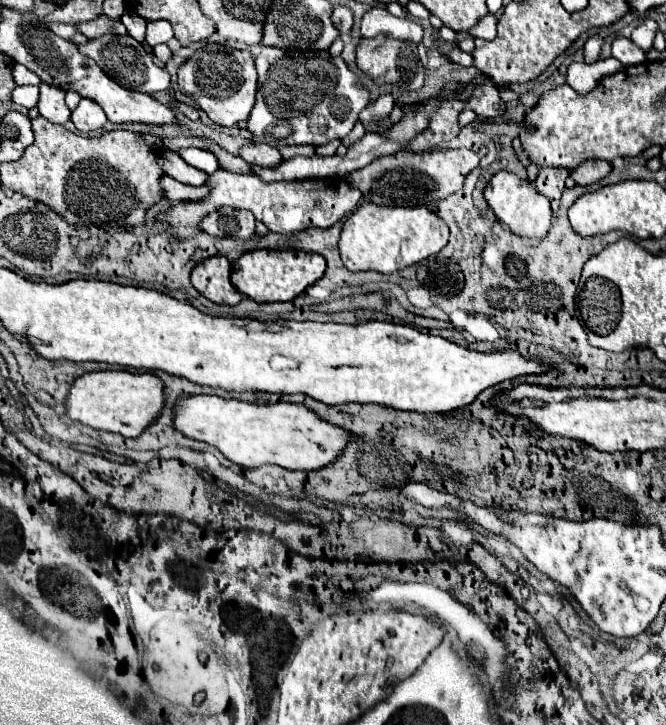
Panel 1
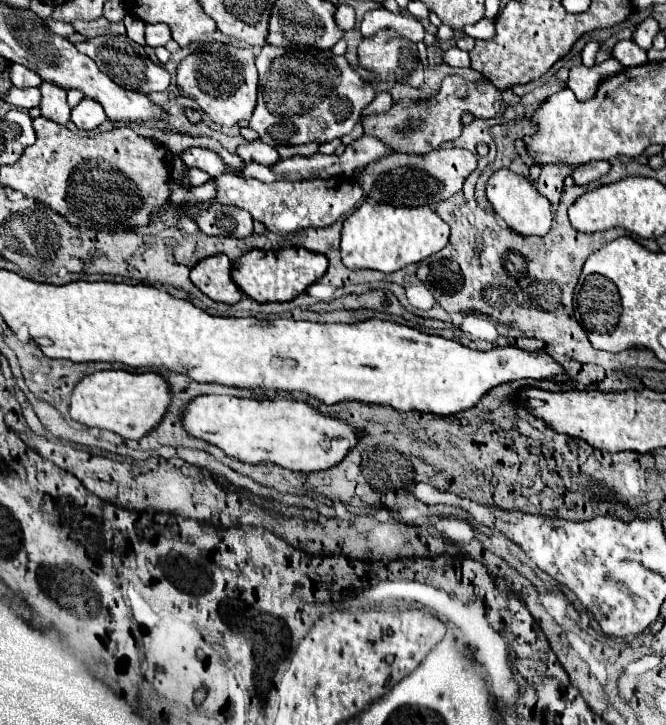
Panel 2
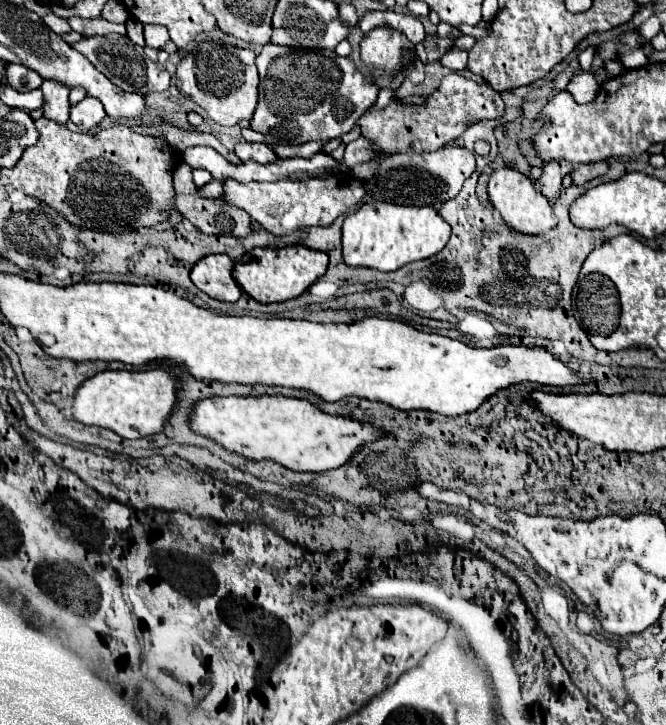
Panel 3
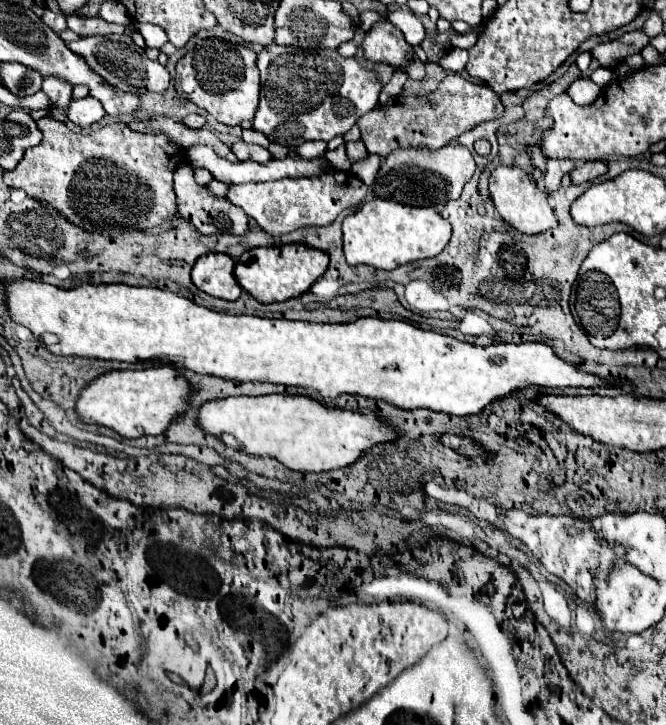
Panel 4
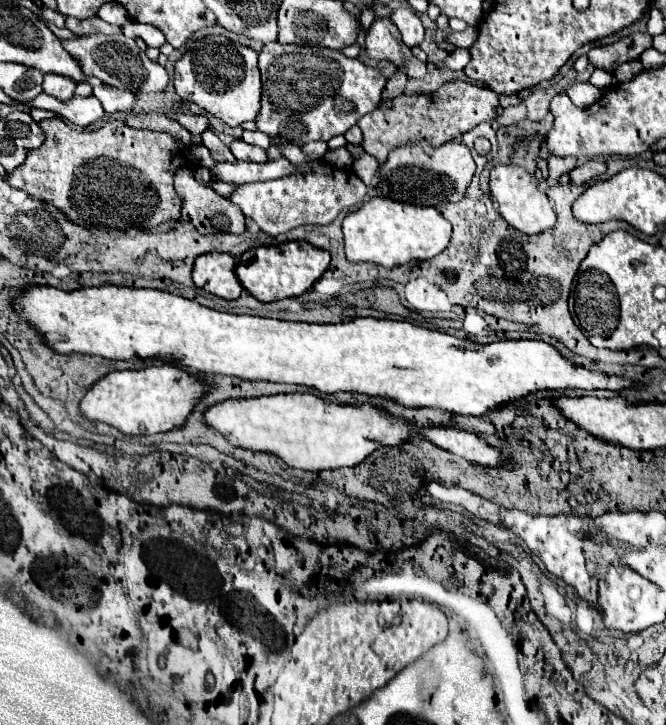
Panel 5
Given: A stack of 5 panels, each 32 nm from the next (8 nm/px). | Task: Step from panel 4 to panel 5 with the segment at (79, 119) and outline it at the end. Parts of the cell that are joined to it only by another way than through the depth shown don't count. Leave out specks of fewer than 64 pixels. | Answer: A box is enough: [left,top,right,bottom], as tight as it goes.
[28,92,104,126]

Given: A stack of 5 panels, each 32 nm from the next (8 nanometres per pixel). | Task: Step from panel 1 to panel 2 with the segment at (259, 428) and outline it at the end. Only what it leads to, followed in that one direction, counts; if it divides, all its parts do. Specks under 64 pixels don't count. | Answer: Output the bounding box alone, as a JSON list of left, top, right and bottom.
[182,396,358,472]

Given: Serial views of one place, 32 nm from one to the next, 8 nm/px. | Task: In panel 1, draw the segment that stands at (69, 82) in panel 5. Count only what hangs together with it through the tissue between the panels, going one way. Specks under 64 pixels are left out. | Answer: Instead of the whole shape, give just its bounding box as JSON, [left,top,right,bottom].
[38,84,70,124]

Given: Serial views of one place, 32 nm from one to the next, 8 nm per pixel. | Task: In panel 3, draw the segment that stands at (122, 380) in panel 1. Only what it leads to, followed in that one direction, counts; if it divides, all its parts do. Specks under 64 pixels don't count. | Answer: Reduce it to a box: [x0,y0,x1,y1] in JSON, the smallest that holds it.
[72,370,180,438]

